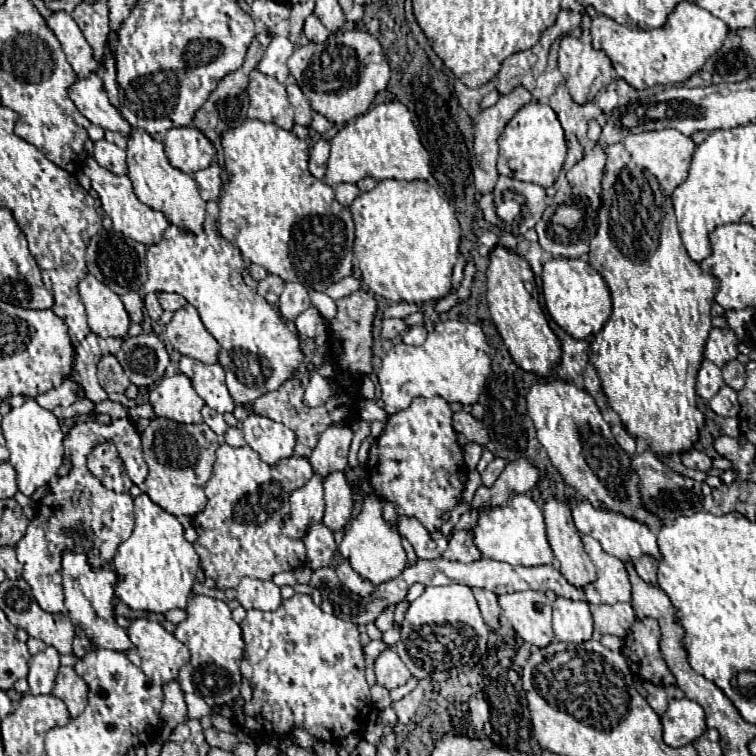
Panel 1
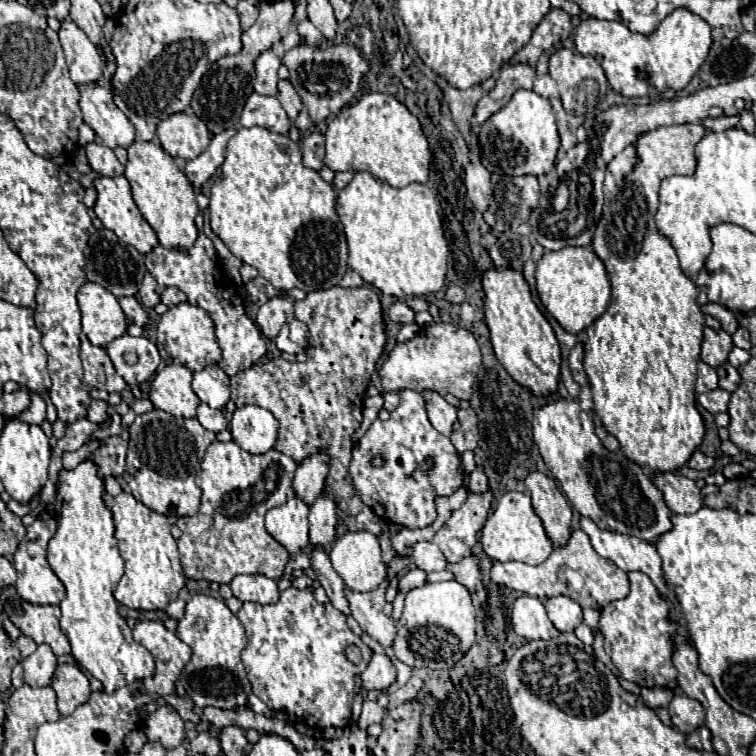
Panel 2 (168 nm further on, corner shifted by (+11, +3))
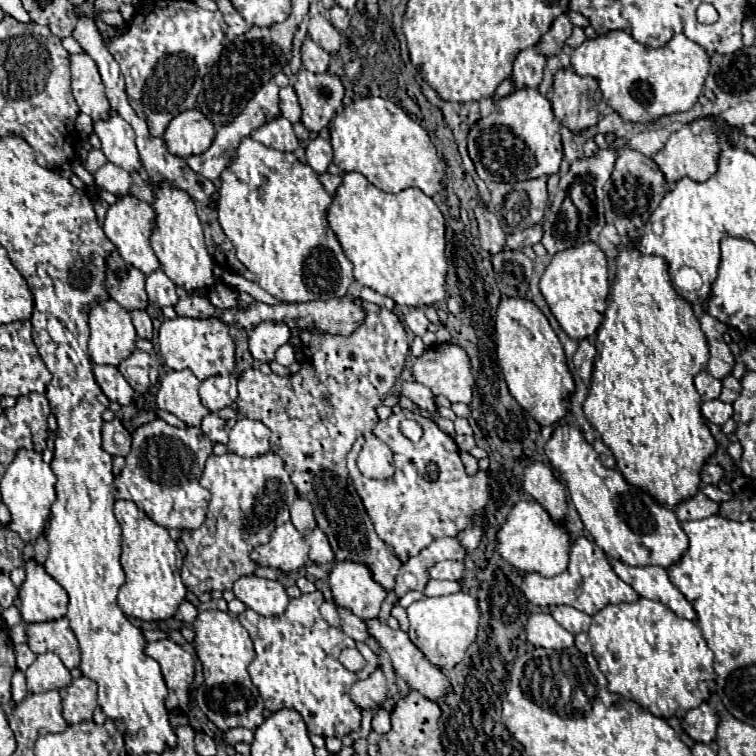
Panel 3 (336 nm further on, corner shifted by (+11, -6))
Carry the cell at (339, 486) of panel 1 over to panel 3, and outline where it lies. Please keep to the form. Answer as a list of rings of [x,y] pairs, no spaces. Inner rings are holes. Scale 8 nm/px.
[[[314,528],[310,538],[308,538],[308,544],[310,544],[310,560],[316,562],[316,564],[330,564],[334,562],[334,552],[328,544],[328,538],[326,534],[320,530],[320,528]]]

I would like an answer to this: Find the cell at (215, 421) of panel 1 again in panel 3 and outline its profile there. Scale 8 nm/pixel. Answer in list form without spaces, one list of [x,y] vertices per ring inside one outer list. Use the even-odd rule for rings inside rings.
[[[208,414],[208,416],[204,416],[200,428],[204,430],[204,434],[206,434],[212,442],[222,442],[222,444],[228,442],[228,432],[230,432],[230,428],[228,428],[228,424],[226,424],[218,414]]]

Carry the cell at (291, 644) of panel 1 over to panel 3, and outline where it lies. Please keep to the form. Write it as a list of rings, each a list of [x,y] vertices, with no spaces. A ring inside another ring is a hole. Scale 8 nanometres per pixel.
[[[316,590],[312,594],[292,598],[282,616],[266,618],[248,608],[238,616],[238,620],[254,642],[256,658],[250,662],[248,674],[264,700],[264,708],[270,712],[280,712],[284,708],[296,710],[312,734],[322,738],[342,738],[348,732],[360,730],[362,710],[352,702],[350,688],[354,682],[364,680],[378,668],[378,658],[364,642],[348,642],[348,636],[340,628],[326,624],[318,612],[322,602],[324,596]],[[348,644],[358,648],[366,658],[364,670],[350,672],[338,662],[342,646]]]

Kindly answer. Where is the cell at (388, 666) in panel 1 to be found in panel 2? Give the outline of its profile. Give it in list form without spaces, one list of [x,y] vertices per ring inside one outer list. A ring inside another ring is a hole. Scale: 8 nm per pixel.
[[[372,655],[366,671],[360,675],[362,689],[388,689],[396,681],[396,667],[386,655]]]

